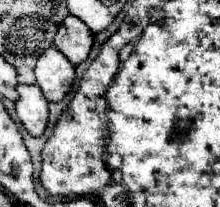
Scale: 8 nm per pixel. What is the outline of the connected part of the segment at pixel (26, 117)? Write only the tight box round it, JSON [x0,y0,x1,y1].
[17,86,49,136]

